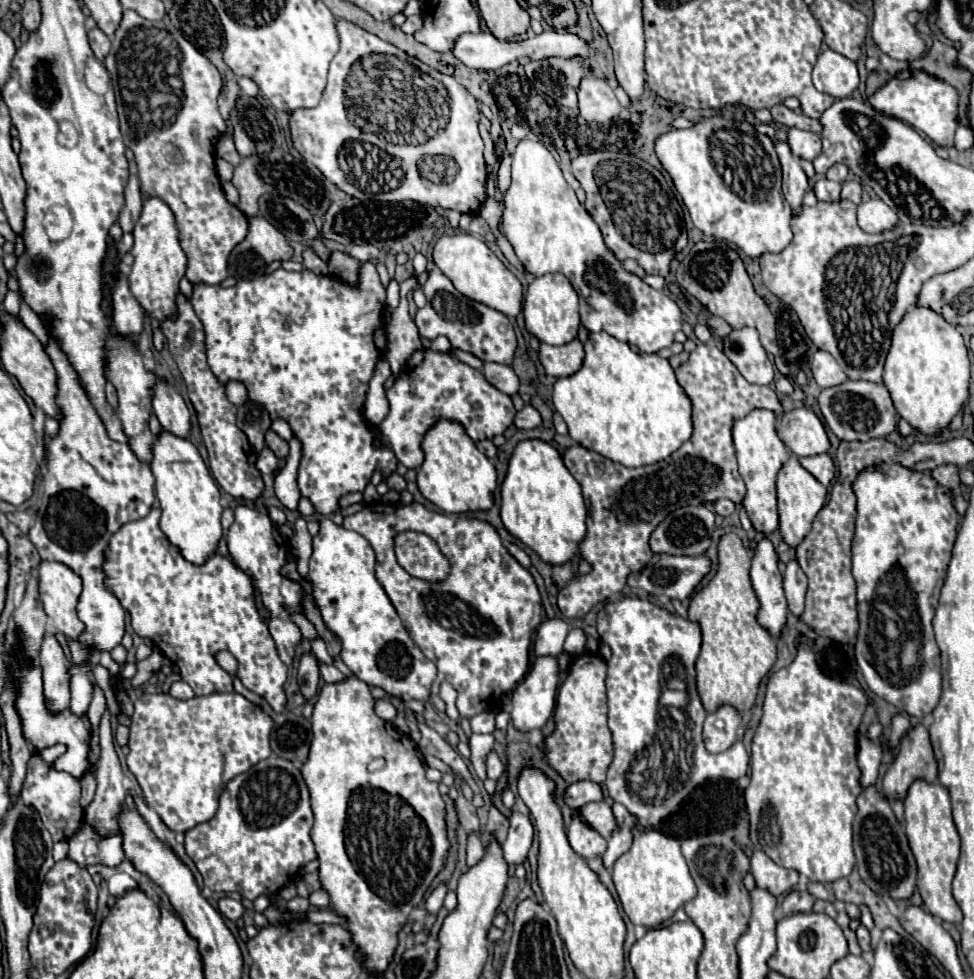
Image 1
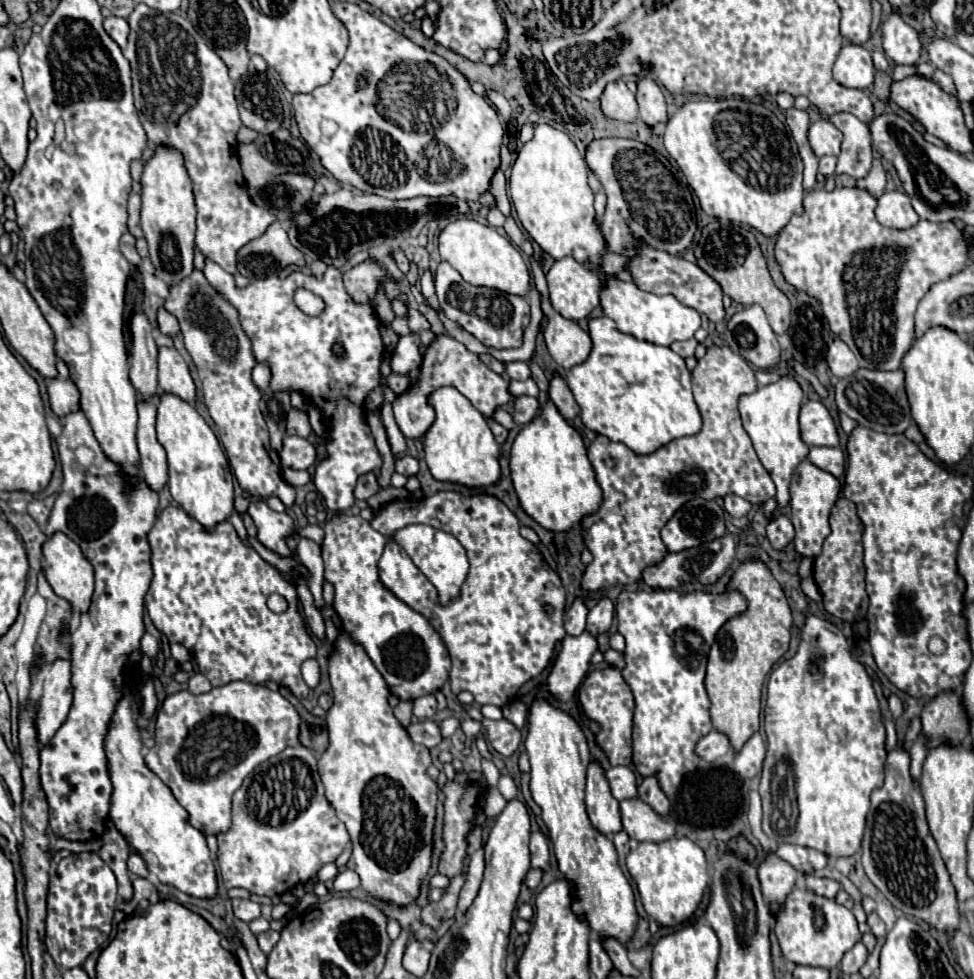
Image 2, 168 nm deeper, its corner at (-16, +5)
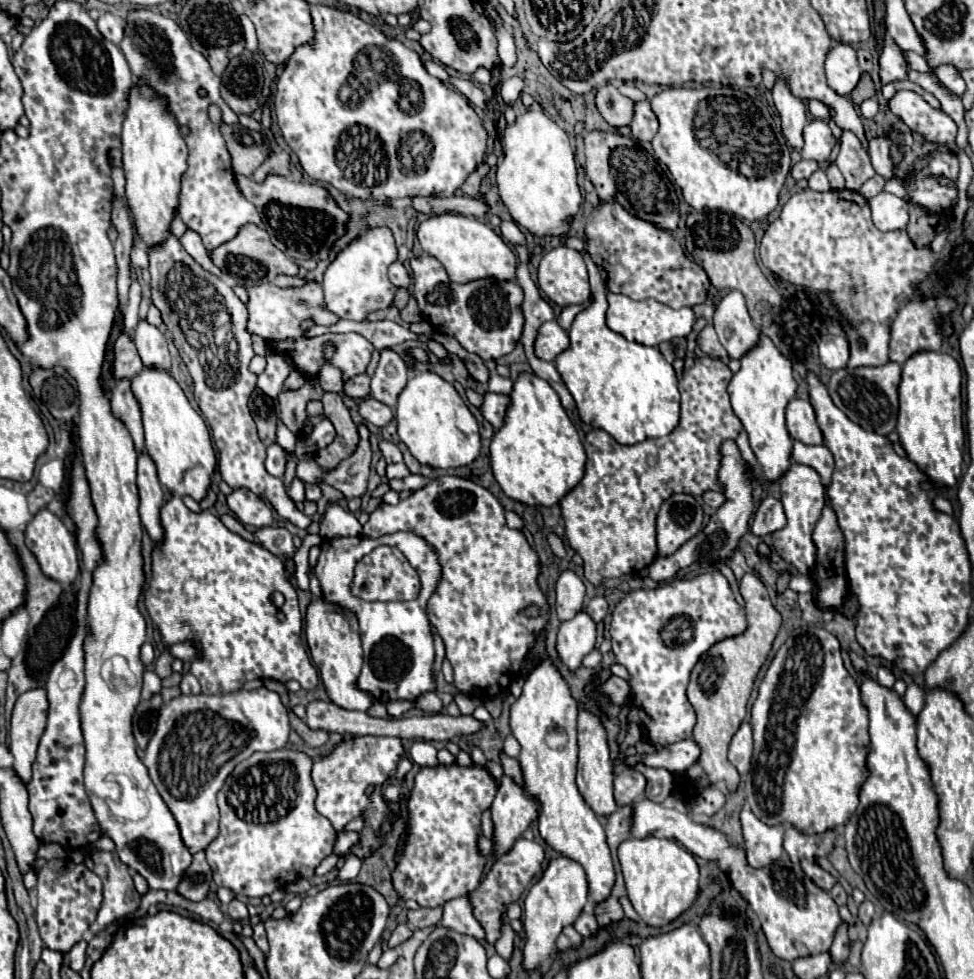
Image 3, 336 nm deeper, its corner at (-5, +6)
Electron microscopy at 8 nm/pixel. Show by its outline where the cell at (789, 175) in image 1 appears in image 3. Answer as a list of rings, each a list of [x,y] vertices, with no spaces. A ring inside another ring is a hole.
[[[777,79],[775,87],[773,87],[773,101],[775,101],[775,107],[779,111],[779,117],[781,117],[781,129],[783,129],[783,135],[785,139],[789,141],[789,145],[795,149],[795,151],[801,151],[803,149],[803,137],[801,137],[801,131],[807,123],[807,107],[801,99],[793,97],[785,85],[785,81]]]

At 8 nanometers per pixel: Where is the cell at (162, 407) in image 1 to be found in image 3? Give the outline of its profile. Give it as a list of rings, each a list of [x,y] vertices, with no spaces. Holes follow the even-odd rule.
[[[141,321],[135,333],[135,345],[143,365],[171,371],[171,355],[167,349],[167,341],[157,327],[149,325],[147,321]]]

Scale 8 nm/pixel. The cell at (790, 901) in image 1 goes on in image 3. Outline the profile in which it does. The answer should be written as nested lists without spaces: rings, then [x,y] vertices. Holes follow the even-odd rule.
[[[803,859],[803,861],[801,861],[801,867],[803,867],[803,873],[805,873],[817,887],[829,891],[829,889],[835,885],[835,879],[833,879],[827,871],[823,871],[821,867],[817,867],[815,863]]]

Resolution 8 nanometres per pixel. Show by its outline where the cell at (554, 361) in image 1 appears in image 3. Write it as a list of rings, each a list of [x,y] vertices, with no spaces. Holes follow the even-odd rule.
[[[553,319],[539,327],[539,335],[535,341],[535,353],[543,361],[555,361],[559,353],[569,349],[569,335],[567,331]]]

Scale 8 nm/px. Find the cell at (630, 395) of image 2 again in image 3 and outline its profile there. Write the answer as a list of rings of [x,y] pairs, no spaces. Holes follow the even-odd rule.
[[[583,251],[583,261],[589,271],[591,279],[591,293],[593,293],[593,303],[589,309],[581,311],[571,329],[569,329],[569,339],[571,347],[563,351],[555,359],[555,367],[569,389],[569,393],[575,399],[579,419],[591,427],[607,431],[617,443],[621,445],[635,445],[639,441],[651,439],[651,437],[663,437],[669,435],[677,425],[679,425],[679,389],[677,389],[677,377],[671,367],[671,363],[665,361],[661,351],[657,347],[647,347],[641,343],[631,343],[623,335],[611,331],[605,325],[605,311],[607,311],[607,301],[605,301],[605,283],[601,281],[601,273],[593,259],[589,257],[589,251]]]

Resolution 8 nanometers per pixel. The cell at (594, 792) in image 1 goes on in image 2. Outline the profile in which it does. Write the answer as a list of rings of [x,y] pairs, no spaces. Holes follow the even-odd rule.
[[[612,766],[606,776],[616,800],[628,800],[638,796],[638,774],[632,766]]]

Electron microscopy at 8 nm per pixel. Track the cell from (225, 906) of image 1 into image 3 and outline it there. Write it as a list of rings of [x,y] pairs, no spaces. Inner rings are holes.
[[[233,899],[229,905],[227,905],[227,913],[231,915],[231,919],[239,919],[239,921],[245,921],[247,917],[249,917],[249,913],[247,913],[247,905],[243,903],[243,901],[239,901],[239,899]]]

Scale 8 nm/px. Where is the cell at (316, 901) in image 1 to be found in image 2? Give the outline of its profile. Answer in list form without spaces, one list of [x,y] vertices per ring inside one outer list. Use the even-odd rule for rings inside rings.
[[[342,870],[336,878],[334,878],[334,890],[336,892],[348,892],[348,890],[354,890],[360,886],[360,878],[354,870]]]

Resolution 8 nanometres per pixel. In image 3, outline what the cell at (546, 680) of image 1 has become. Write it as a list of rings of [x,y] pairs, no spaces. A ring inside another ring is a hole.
[[[579,611],[571,621],[561,623],[557,633],[557,655],[561,663],[573,673],[581,667],[583,657],[595,645],[595,623],[593,619]]]

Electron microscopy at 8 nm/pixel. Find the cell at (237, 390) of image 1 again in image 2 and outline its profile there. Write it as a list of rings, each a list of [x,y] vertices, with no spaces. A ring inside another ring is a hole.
[[[258,362],[256,364],[256,368],[254,368],[254,372],[252,372],[252,380],[256,382],[256,386],[260,388],[260,390],[264,390],[264,388],[268,388],[268,384],[270,384],[270,368],[268,368],[268,364],[264,364],[264,362]]]

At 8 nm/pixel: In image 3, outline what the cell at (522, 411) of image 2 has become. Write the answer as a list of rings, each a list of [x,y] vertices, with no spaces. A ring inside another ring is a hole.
[[[485,393],[485,403],[481,407],[481,413],[495,429],[499,429],[505,423],[507,409],[509,409],[509,395]]]

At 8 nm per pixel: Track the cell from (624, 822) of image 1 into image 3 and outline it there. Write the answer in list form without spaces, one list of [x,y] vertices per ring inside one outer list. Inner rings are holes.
[[[635,765],[635,769],[639,773],[643,773],[647,779],[645,797],[653,803],[663,803],[667,799],[669,791],[673,789],[673,775],[667,769],[655,769],[655,767],[647,767],[647,765]]]

